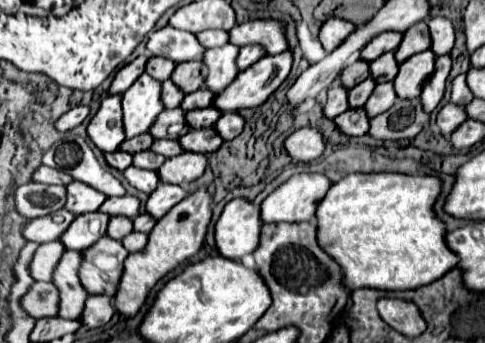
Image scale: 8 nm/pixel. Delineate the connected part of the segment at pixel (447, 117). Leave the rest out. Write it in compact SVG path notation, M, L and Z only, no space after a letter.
M445 104L439 114L437 114L437 126L441 128L441 134L443 136L449 136L455 132L457 126L463 124L463 120L467 118L467 112L465 112L465 106L459 106L459 104Z

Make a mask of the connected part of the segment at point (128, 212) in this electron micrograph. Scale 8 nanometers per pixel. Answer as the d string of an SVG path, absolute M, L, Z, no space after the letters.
M121 196L121 198L107 198L107 202L103 202L103 206L99 208L105 214L111 216L129 216L135 218L139 214L139 198L135 196Z

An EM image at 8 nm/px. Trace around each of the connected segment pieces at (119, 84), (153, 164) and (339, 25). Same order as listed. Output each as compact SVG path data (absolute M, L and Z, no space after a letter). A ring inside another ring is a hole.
M137 56L133 62L129 62L127 66L123 66L117 74L115 74L115 80L109 88L109 94L123 94L125 90L131 88L131 84L145 72L145 64L147 64L147 56ZM115 86L115 90L113 90Z
M145 150L145 152L139 152L133 156L133 166L141 166L141 168L147 168L147 170L159 170L159 166L165 162L165 156L161 154L155 154L151 150Z
M331 18L321 26L319 40L327 52L333 52L337 46L341 46L341 42L345 42L345 38L353 30L355 30L355 26L351 22L343 20L343 18Z

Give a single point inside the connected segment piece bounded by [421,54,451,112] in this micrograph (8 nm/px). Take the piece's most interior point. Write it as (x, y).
(434, 88)

